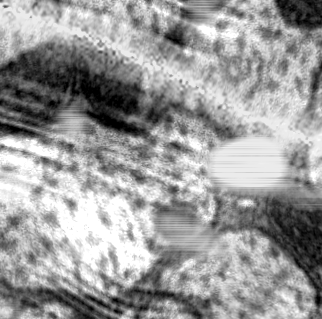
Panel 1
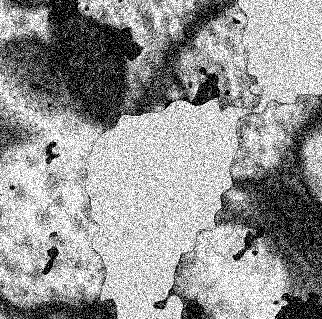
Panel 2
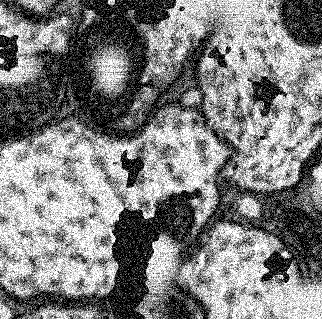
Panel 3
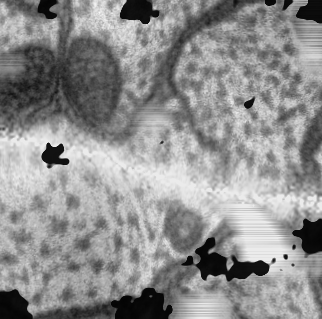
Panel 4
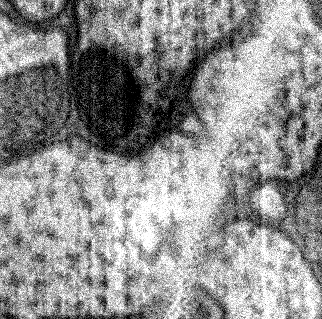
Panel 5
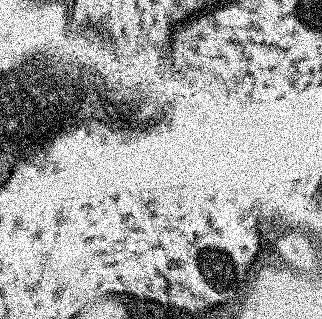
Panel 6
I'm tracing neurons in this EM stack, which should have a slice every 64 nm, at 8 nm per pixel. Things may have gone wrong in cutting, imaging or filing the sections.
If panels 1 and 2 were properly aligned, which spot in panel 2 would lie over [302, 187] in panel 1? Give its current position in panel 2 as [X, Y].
[295, 183]

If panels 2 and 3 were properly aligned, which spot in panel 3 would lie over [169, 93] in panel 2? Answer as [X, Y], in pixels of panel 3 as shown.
[184, 92]

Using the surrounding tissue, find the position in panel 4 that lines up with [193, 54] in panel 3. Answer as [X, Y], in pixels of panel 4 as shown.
[162, 63]

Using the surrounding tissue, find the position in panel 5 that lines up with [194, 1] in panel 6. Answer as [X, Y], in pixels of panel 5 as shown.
[220, 37]

